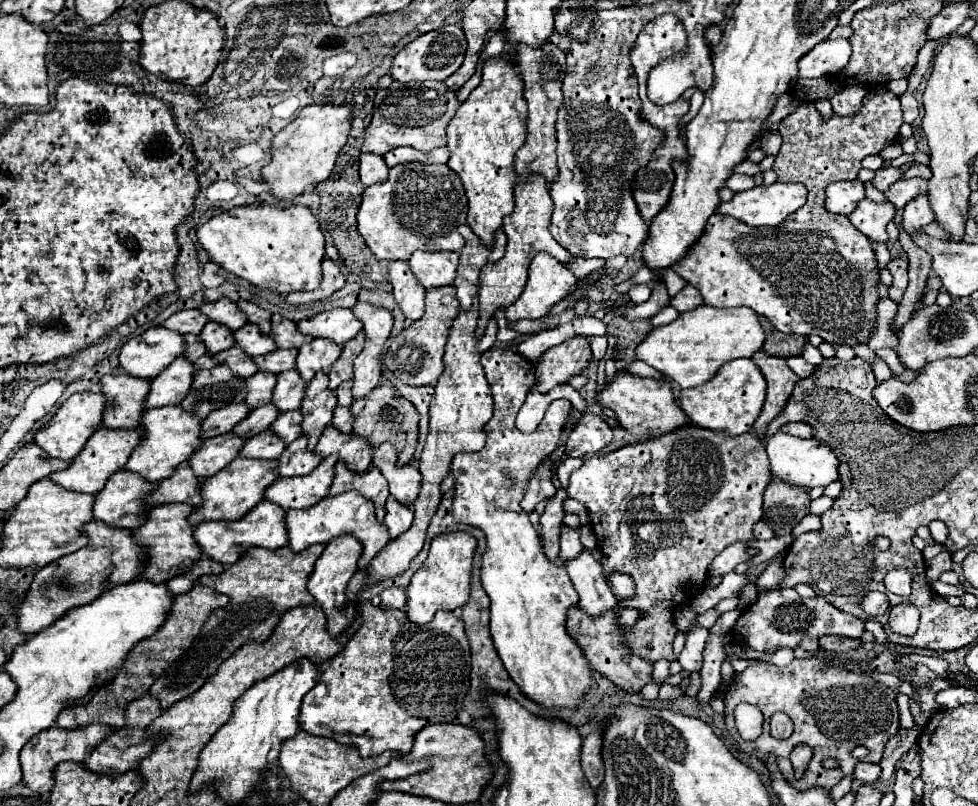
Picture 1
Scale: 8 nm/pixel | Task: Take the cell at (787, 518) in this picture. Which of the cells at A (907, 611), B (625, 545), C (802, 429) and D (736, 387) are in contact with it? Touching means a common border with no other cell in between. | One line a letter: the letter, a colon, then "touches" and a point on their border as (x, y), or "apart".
A: apart
B: touches (762, 497)
C: apart
D: apart

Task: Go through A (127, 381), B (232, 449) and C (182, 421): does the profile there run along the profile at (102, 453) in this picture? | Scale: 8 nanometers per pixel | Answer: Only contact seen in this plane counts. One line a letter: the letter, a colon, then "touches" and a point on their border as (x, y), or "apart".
A: touches (118, 429)
B: apart
C: touches (132, 447)

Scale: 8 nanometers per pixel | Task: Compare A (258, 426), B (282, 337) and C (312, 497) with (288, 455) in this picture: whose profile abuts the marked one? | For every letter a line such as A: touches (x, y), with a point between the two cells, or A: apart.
A: apart
B: apart
C: touches (301, 475)

